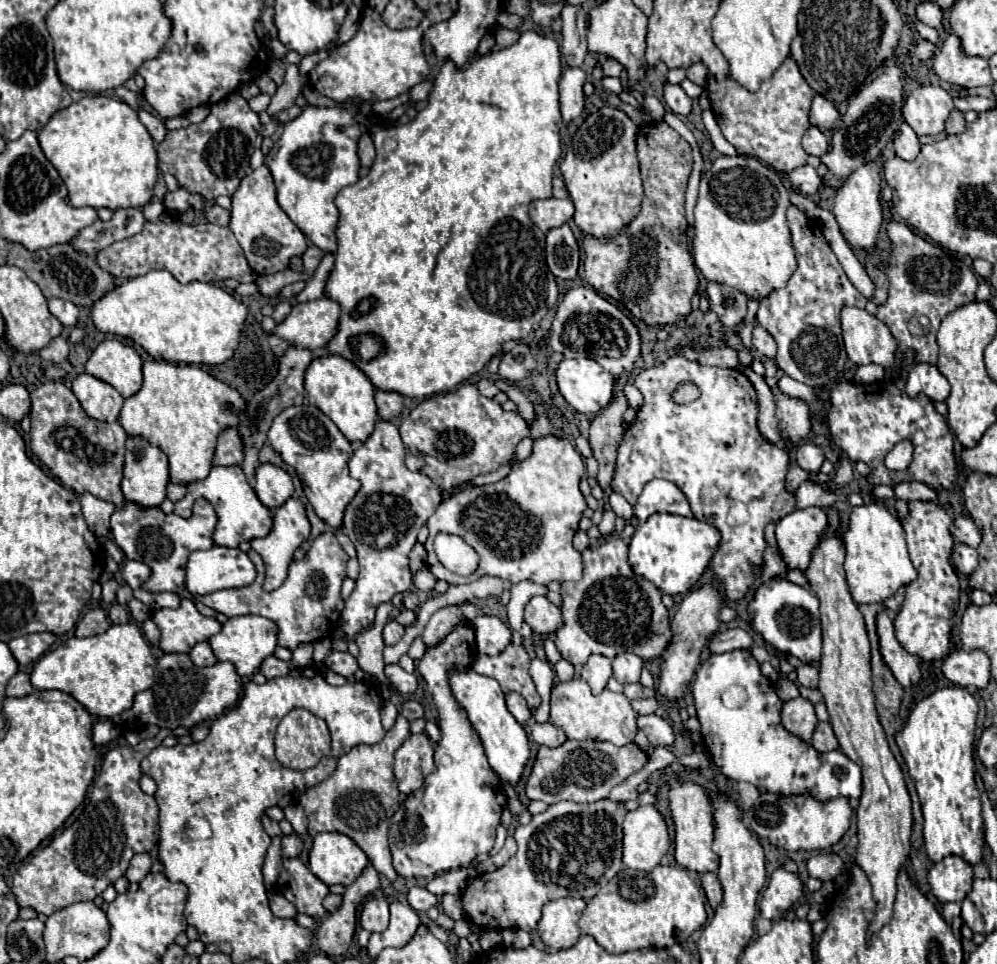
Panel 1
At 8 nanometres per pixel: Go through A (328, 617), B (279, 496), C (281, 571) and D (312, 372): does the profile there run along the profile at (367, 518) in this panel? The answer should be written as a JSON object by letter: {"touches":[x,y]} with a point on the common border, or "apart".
{"A":{"touches":[341,614]},"B":"apart","C":"apart","D":{"touches":[369,434]}}

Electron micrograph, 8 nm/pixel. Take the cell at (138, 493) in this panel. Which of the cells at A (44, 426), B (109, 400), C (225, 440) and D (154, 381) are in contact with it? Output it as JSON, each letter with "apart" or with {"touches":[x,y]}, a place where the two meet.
{"A":{"touches":[123,468]},"B":"apart","C":"apart","D":{"touches":[159,447]}}

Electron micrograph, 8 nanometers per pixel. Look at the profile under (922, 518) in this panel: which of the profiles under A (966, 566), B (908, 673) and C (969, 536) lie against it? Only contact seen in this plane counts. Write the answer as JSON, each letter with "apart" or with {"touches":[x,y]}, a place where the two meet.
{"A":{"touches":[950,558]},"B":{"touches":[901,644]},"C":{"touches":[951,530]}}

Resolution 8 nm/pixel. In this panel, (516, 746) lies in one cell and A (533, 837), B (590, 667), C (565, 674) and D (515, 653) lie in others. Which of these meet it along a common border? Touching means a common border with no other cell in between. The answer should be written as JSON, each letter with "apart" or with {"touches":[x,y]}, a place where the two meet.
{"A":"apart","B":"apart","C":"apart","D":{"touches":[489,677]}}

